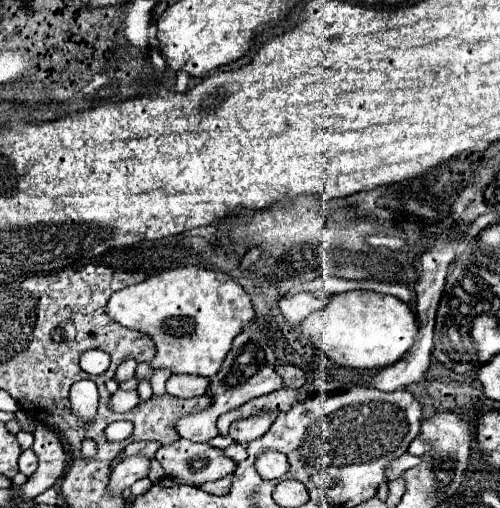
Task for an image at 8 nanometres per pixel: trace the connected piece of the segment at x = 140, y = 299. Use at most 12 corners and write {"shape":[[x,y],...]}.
{"shape":[[188,265],[116,291],[150,367],[214,377],[254,321],[228,273]]}

